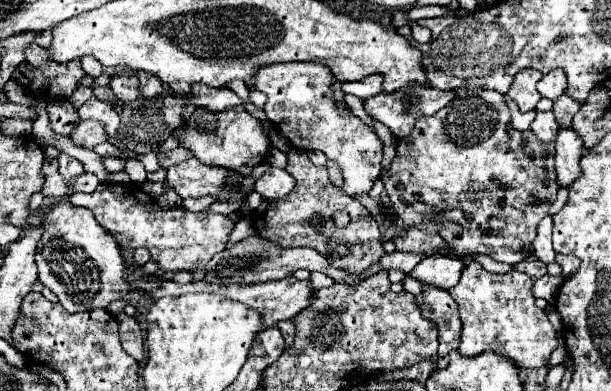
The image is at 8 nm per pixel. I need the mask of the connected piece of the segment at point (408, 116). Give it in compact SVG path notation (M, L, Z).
M413 84L413 86L407 86L407 88L403 88L399 92L393 92L393 94L383 94L381 92L377 96L371 96L371 98L363 100L363 108L373 120L385 124L395 138L405 138L413 130L417 118L435 114L437 110L447 106L453 98L455 98L455 92L441 92L437 88L427 88L427 86L415 86Z

